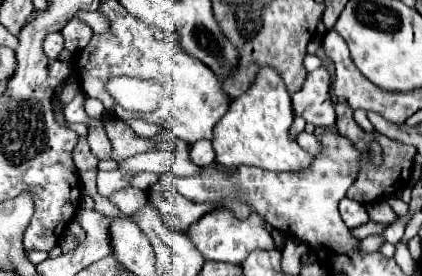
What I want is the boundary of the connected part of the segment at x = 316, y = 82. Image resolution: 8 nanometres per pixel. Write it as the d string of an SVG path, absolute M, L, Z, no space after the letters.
M317 68L313 74L307 74L303 88L291 94L293 112L315 126L333 126L335 110L329 98L329 88L331 76L325 68Z

